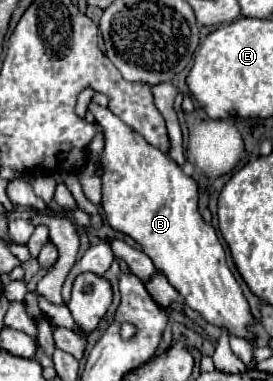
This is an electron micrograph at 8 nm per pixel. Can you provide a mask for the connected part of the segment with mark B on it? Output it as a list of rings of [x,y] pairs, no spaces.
[[[93,100],[89,102],[89,112],[95,116],[95,122],[103,128],[105,136],[105,146],[101,152],[101,180],[103,180],[103,200],[101,206],[105,210],[107,222],[111,228],[117,228],[119,232],[131,236],[137,240],[143,248],[143,252],[153,260],[155,268],[161,270],[173,288],[181,294],[181,298],[191,306],[193,310],[201,312],[201,316],[217,326],[229,328],[229,334],[241,336],[241,338],[251,338],[247,326],[251,324],[253,316],[249,314],[249,304],[233,276],[233,272],[227,266],[225,260],[225,248],[221,246],[217,232],[211,224],[207,224],[199,210],[197,210],[197,182],[183,174],[179,164],[171,160],[171,156],[155,146],[151,146],[139,132],[131,130],[119,116],[115,116],[109,108],[103,108],[95,104]]]

